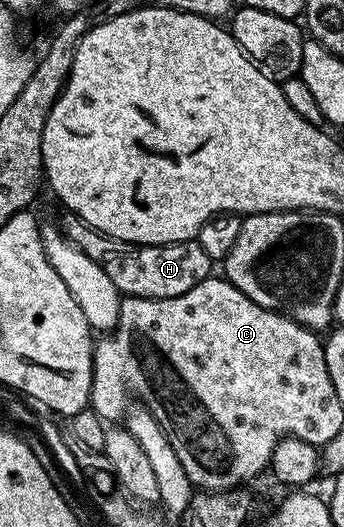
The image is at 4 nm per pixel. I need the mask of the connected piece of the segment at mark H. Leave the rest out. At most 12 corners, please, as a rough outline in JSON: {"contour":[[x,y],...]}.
{"contour":[[74,213],[58,228],[124,297],[174,299],[213,276],[199,240],[132,245]]}

